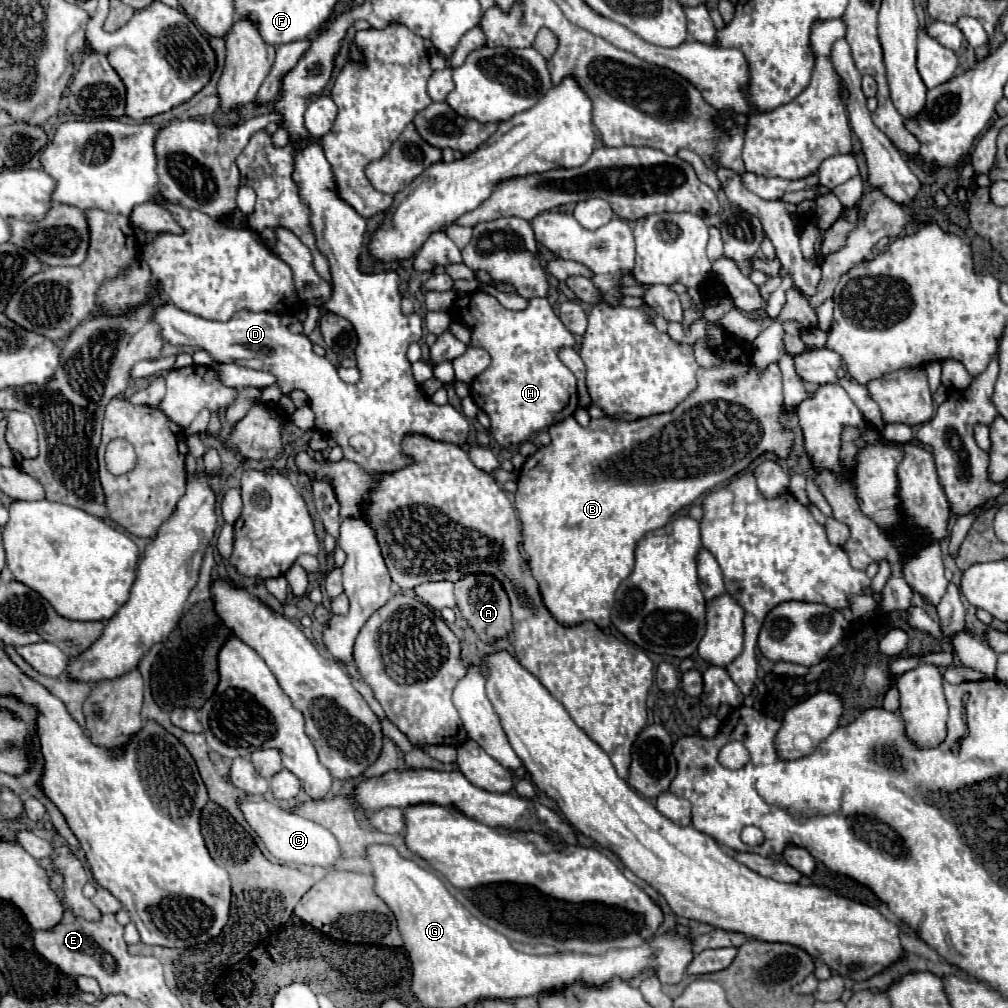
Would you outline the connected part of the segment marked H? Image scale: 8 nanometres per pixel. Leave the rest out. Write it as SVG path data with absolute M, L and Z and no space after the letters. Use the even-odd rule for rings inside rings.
M470 292L458 296L452 306L448 308L448 314L454 322L468 322L470 334L470 346L484 348L492 362L490 366L474 378L470 384L470 396L472 400L488 414L490 418L490 434L496 438L502 446L518 446L526 442L536 432L572 416L578 408L578 394L576 394L576 378L570 368L562 364L558 358L558 350L562 346L574 346L572 334L566 330L566 326L560 322L556 312L552 310L550 302L546 298L532 298L528 300L528 308L524 310L506 310L492 294L486 292Z

